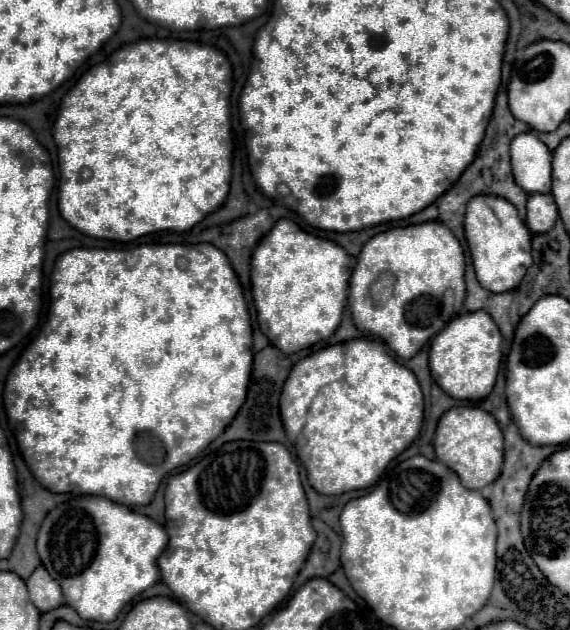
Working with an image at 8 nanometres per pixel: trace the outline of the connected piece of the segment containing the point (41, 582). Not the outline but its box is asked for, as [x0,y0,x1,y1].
[25,565,63,613]

